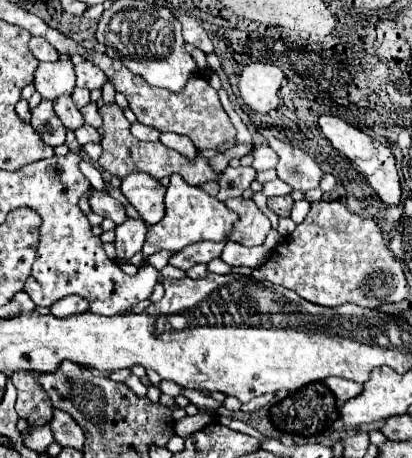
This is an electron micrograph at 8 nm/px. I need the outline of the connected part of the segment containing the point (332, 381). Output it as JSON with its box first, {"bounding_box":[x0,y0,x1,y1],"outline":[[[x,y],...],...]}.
{"bounding_box":[324,377,362,405],"outline":[[[328,377],[324,383],[326,383],[326,385],[330,387],[330,391],[336,395],[336,399],[340,401],[340,405],[346,403],[348,399],[358,397],[358,395],[362,393],[362,385],[360,385],[360,383],[354,383],[354,381],[344,379],[344,377]]]}

